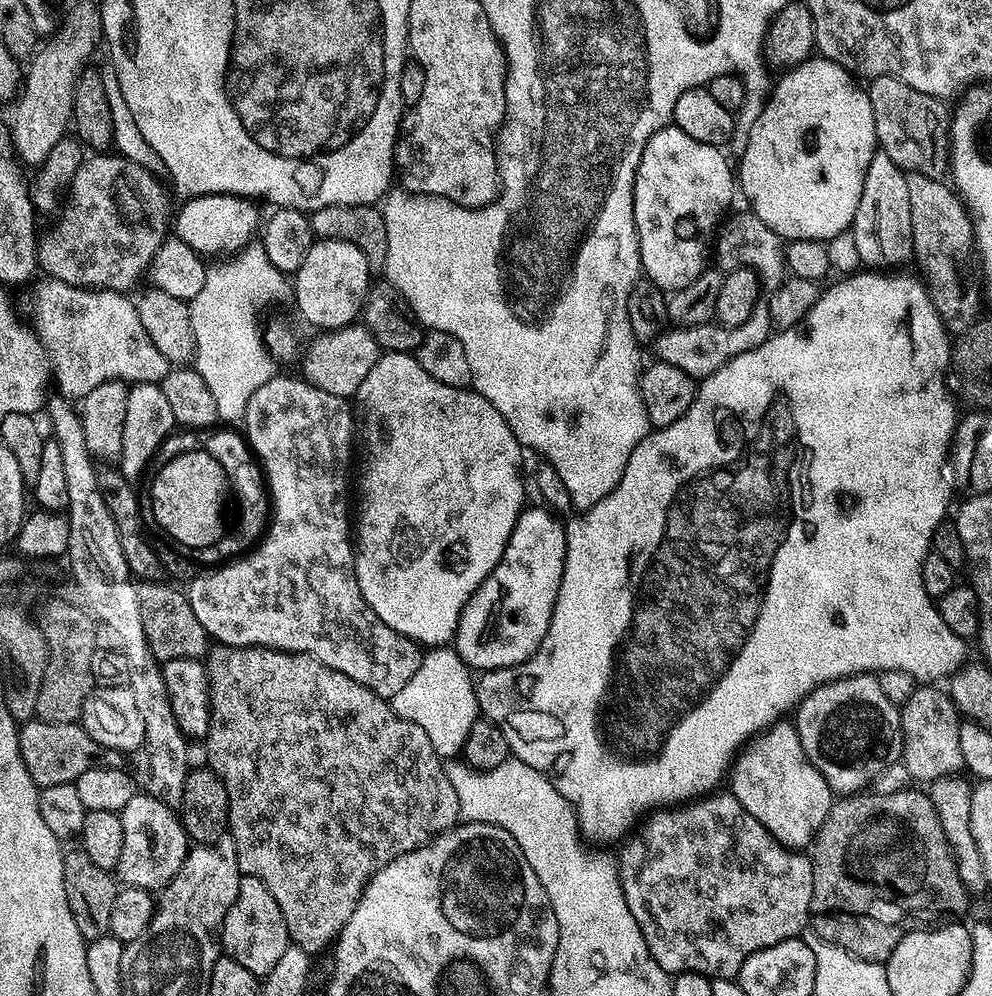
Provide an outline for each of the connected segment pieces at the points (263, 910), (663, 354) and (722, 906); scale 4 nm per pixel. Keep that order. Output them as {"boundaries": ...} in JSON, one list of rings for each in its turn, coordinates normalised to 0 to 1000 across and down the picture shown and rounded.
{"boundaries":[[[[243,879],[240,898],[228,914],[228,922],[222,931],[221,946],[225,959],[231,960],[240,970],[246,970],[252,978],[264,982],[276,974],[280,962],[288,958],[292,950],[288,922],[284,922],[284,910],[276,906],[276,898],[260,882]]],[[[759,315],[748,327],[736,327],[735,329],[725,323],[695,329],[677,327],[661,338],[659,357],[661,361],[671,363],[675,367],[683,367],[683,371],[700,380],[709,380],[720,376],[720,371],[724,371],[732,363],[744,359],[744,355],[752,355],[752,351],[760,351],[768,347],[768,343],[772,343],[775,336],[776,326],[773,320],[766,318],[765,321],[765,316],[762,315]]],[[[730,793],[719,794],[717,797],[707,798],[705,801],[698,801],[689,809],[691,811],[683,811],[688,809],[669,809],[664,813],[658,814],[657,820],[649,827],[649,832],[646,835],[638,834],[624,848],[623,854],[623,874],[625,878],[625,889],[627,890],[627,898],[631,902],[631,910],[635,910],[635,918],[639,918],[639,926],[643,926],[643,934],[647,934],[647,942],[651,946],[651,950],[655,954],[655,958],[659,962],[659,966],[663,966],[663,970],[667,970],[667,974],[671,974],[674,978],[684,978],[686,976],[703,976],[715,982],[725,982],[728,984],[736,984],[746,979],[746,972],[752,966],[752,962],[756,962],[756,958],[760,958],[764,954],[772,954],[776,950],[784,950],[784,946],[792,946],[793,944],[801,944],[816,931],[817,928],[817,902],[821,898],[821,878],[819,877],[818,862],[809,854],[799,853],[794,851],[788,845],[784,845],[780,841],[780,837],[776,837],[776,833],[772,833],[772,829],[768,829],[768,825],[764,825],[764,821],[760,821],[760,817],[756,817],[756,813],[752,813],[752,809],[748,809],[748,805],[744,805],[744,801],[738,799],[737,794]]]]}

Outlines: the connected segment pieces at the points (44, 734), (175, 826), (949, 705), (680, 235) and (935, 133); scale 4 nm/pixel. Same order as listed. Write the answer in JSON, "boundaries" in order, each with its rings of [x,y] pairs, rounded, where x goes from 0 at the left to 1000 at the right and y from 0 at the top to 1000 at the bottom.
{"boundaries":[[[[33,721],[23,724],[19,732],[18,749],[22,765],[26,765],[26,773],[30,773],[30,781],[34,781],[39,792],[76,787],[79,781],[83,781],[83,777],[87,777],[87,773],[122,770],[122,756],[95,745],[95,741],[91,741],[91,737],[87,737],[80,726],[59,727]]],[[[138,797],[127,805],[123,821],[123,857],[115,877],[122,889],[130,892],[164,894],[179,878],[183,865],[190,859],[192,844],[185,836],[181,820],[170,808],[159,801]]],[[[925,689],[912,707],[906,708],[909,765],[920,784],[939,785],[951,779],[963,779],[972,771],[966,737],[970,720],[959,698],[948,689]]],[[[680,127],[663,131],[647,151],[637,188],[637,222],[641,228],[648,276],[670,294],[676,295],[688,287],[696,287],[696,283],[700,283],[700,279],[710,272],[710,260],[713,257],[715,260],[720,234],[728,218],[739,208],[738,192],[743,192],[744,185],[740,180],[739,166],[737,169],[726,153],[729,152],[723,146],[700,143],[696,135]]],[[[885,76],[876,84],[879,85],[874,85],[873,91],[877,98],[877,110],[881,110],[881,131],[886,152],[897,155],[897,163],[911,170],[912,174],[924,173],[939,181],[949,180],[958,169],[960,116],[956,112],[957,105],[938,94],[929,94],[929,90],[921,90],[921,86],[913,86],[913,82],[900,76]]]]}

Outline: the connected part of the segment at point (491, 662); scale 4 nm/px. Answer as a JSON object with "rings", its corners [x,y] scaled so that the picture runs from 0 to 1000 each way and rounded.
{"rings":[[[532,508],[525,513],[518,532],[510,544],[510,552],[506,556],[503,568],[491,578],[486,588],[482,588],[474,604],[470,604],[470,608],[464,613],[464,623],[458,640],[458,654],[466,660],[473,672],[495,673],[529,667],[542,653],[546,641],[550,641],[563,592],[567,588],[573,538],[570,527],[566,523],[560,523],[561,519],[551,509],[543,509]]]}

